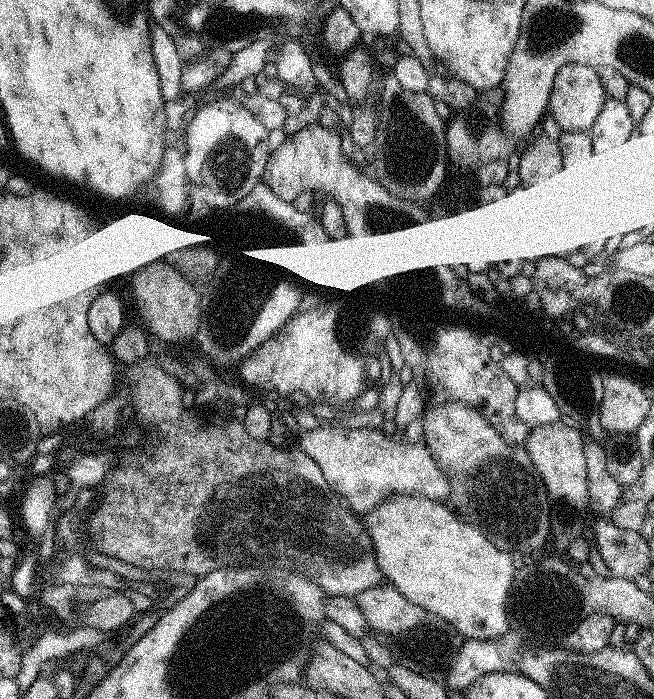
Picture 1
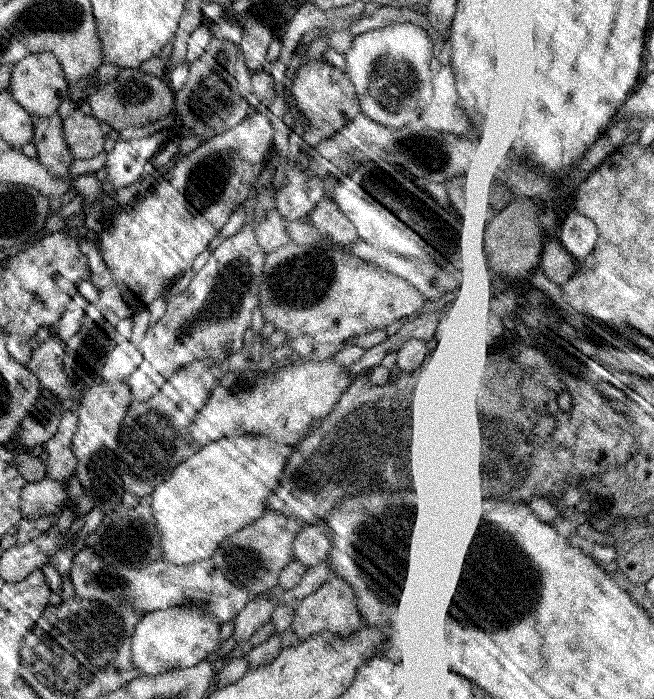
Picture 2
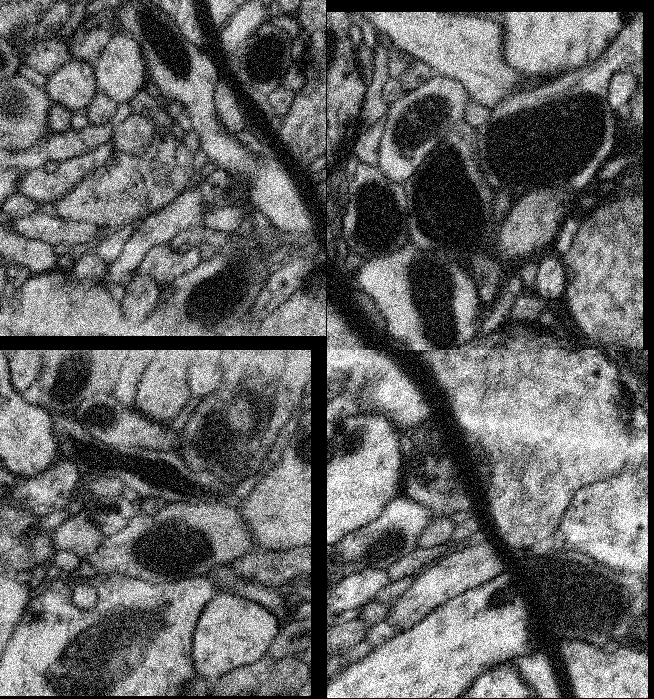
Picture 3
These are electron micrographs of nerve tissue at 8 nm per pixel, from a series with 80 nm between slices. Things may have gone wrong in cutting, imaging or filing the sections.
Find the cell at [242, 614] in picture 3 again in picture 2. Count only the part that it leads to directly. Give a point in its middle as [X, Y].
[180, 638]

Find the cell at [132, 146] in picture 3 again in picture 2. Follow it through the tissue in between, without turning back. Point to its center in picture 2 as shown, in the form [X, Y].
[83, 132]

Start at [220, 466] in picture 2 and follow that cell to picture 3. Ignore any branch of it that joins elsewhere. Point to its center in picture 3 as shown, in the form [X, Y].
[345, 474]

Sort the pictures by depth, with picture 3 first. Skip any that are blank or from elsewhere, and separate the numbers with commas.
3, 1, 2

